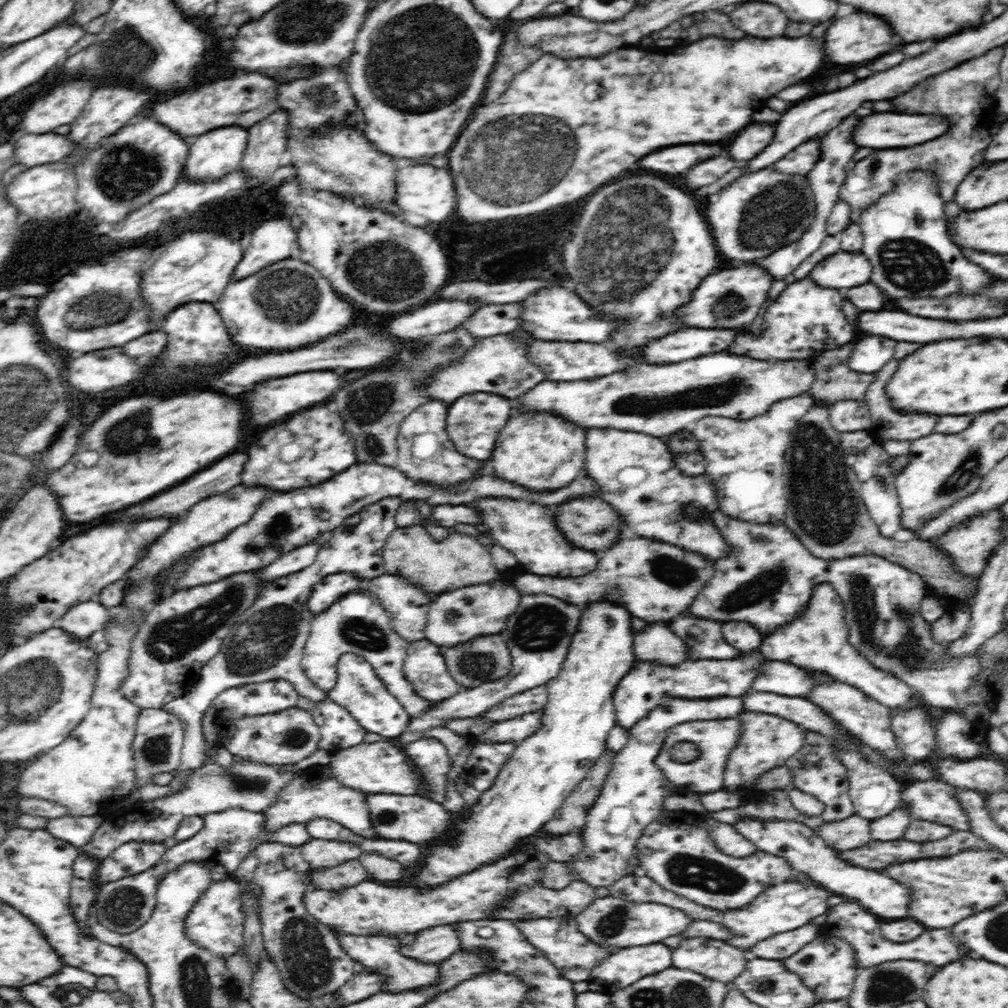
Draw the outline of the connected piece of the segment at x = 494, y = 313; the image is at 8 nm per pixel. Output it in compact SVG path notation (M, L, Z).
M519 302L512 304L482 305L461 324L475 339L509 334L521 326Z

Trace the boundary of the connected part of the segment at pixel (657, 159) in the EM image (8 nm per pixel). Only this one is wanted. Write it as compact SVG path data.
M684 144L658 150L642 160L644 168L650 168L660 174L686 174L698 162L708 158L716 158L723 154L722 146L718 144Z

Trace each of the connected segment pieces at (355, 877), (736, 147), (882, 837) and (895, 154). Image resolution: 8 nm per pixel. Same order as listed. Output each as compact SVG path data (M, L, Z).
M356 858L348 860L344 864L338 864L334 868L311 871L309 876L310 881L316 885L316 889L329 891L356 886L360 882L371 880L366 868Z
M752 124L744 128L732 142L730 154L734 160L752 160L758 156L774 138L774 128L768 124Z
M897 807L890 814L870 821L871 837L874 841L893 841L902 839L906 828L910 826L910 816L907 808Z
M1006 45L992 48L986 54L922 80L907 93L892 100L898 114L939 114L949 122L949 129L934 140L902 149L875 150L856 161L854 168L848 171L838 195L839 200L851 206L851 222L859 223L862 210L894 190L898 174L910 170L933 172L942 200L945 203L953 200L958 185L971 170L986 161L985 150L993 138L988 128L995 120L996 93L1001 82L1000 62L1004 50Z

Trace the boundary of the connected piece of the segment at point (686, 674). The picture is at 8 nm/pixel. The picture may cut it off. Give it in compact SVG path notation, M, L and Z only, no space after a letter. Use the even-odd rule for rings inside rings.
M754 652L752 656L738 656L738 660L685 660L677 665L662 665L652 661L638 661L630 672L616 684L613 694L615 722L618 726L630 728L651 710L656 709L665 698L680 697L690 700L714 697L742 697L758 674L764 656Z

